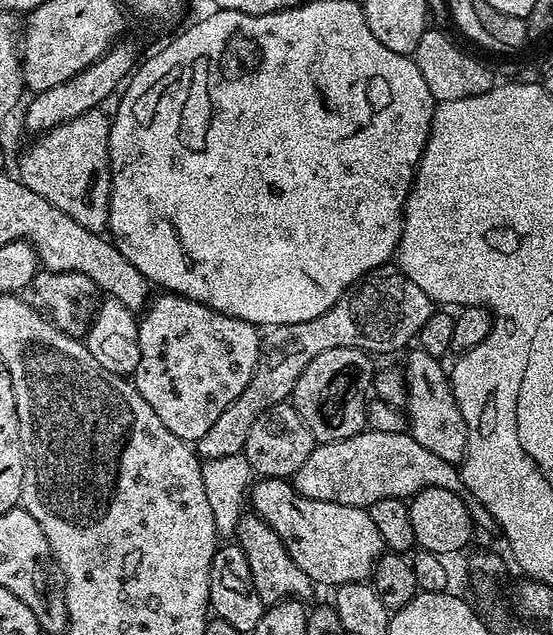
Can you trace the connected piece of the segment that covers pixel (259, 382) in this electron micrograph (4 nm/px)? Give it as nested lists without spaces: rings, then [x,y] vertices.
[[[382,267],[372,269],[366,277],[354,281],[336,303],[323,311],[323,315],[307,323],[272,326],[261,342],[261,358],[255,367],[255,375],[251,375],[251,383],[247,383],[243,395],[215,419],[207,435],[195,443],[197,456],[210,461],[240,454],[251,432],[251,423],[272,405],[292,398],[299,375],[303,375],[307,363],[311,363],[315,355],[323,355],[323,351],[332,349],[361,349],[370,355],[393,353],[416,338],[434,311],[435,302],[423,295],[405,273],[396,267]]]

